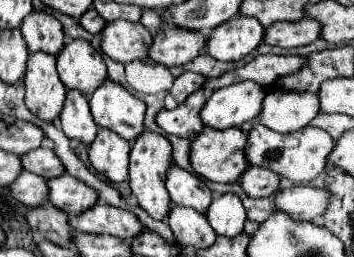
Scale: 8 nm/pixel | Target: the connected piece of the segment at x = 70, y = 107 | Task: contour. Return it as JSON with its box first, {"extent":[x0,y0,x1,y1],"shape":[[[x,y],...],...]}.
{"extent":[60,91,98,145],"shape":[[[68,91],[64,109],[60,113],[60,125],[68,139],[82,141],[84,145],[90,145],[98,133],[88,107],[88,99],[82,97],[82,93],[78,91]]]}

